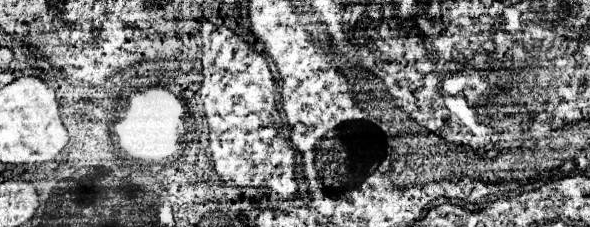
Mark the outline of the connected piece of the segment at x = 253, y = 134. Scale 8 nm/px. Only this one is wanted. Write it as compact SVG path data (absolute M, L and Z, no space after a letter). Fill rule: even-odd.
M204 21L204 24L202 24L202 28L200 28L200 34L202 34L202 90L200 90L200 94L202 94L202 116L206 116L206 128L210 128L210 156L212 156L212 160L214 160L214 168L216 168L216 172L220 174L220 178L222 178L222 182L224 184L230 184L230 186L266 186L266 188L272 188L276 194L278 194L278 198L282 198L282 200L292 200L294 198L294 194L296 194L296 190L298 190L298 186L296 186L296 162L295 162L295 149L296 148L292 141L290 140L289 136L284 136L284 133L290 133L291 134L291 128L293 125L297 123L304 123L302 122L302 114L286 114L282 108L282 97L281 97L281 90L282 90L282 78L280 78L280 73L277 71L276 65L274 64L274 61L270 56L260 54L256 52L256 50L252 50L250 48L250 44L246 44L240 36L236 36L234 32L230 32L228 28L224 28L224 26L214 26L214 24L210 24L210 22Z

